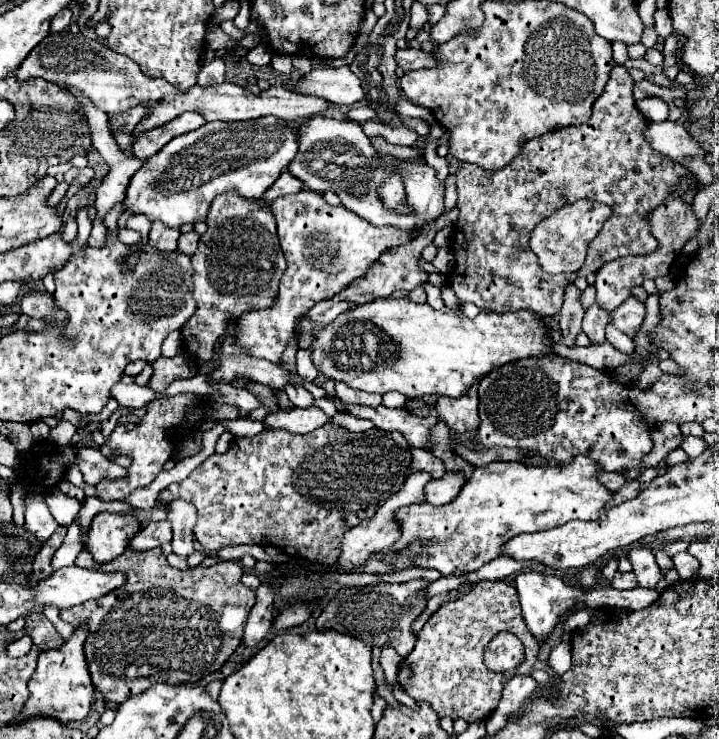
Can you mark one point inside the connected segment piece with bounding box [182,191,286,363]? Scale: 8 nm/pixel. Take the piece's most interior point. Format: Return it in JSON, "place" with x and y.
{"place":[238,264]}

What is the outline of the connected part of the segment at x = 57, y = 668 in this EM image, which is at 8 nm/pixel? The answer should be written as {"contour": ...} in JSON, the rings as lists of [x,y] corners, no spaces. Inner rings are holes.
{"contour":[[[82,623],[74,629],[72,637],[62,643],[62,647],[46,649],[38,655],[38,667],[28,685],[30,699],[24,707],[24,713],[20,713],[16,721],[22,721],[24,717],[32,717],[32,715],[48,715],[64,723],[70,723],[70,721],[80,721],[90,713],[94,701],[94,685],[90,681],[86,659],[84,659],[86,635],[88,635],[88,627]]]}

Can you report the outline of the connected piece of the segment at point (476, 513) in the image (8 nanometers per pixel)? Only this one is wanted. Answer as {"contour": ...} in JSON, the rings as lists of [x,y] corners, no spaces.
{"contour":[[[578,453],[560,467],[532,467],[514,461],[494,461],[478,467],[452,503],[442,507],[428,503],[402,507],[396,515],[402,537],[394,543],[394,549],[406,547],[412,539],[426,539],[430,547],[416,557],[418,567],[438,569],[442,575],[476,571],[496,559],[500,543],[512,535],[544,531],[572,519],[598,519],[614,495],[598,481],[600,471],[602,467],[586,453]]]}

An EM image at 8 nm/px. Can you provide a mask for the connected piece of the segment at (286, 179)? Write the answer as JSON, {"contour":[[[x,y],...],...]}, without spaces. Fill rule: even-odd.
{"contour":[[[284,171],[284,175],[280,175],[280,179],[276,179],[276,183],[264,193],[264,199],[270,205],[276,197],[282,197],[282,195],[288,195],[288,193],[296,193],[300,189],[304,189],[304,183],[300,179],[296,179],[294,175],[290,175],[288,171]]]}

